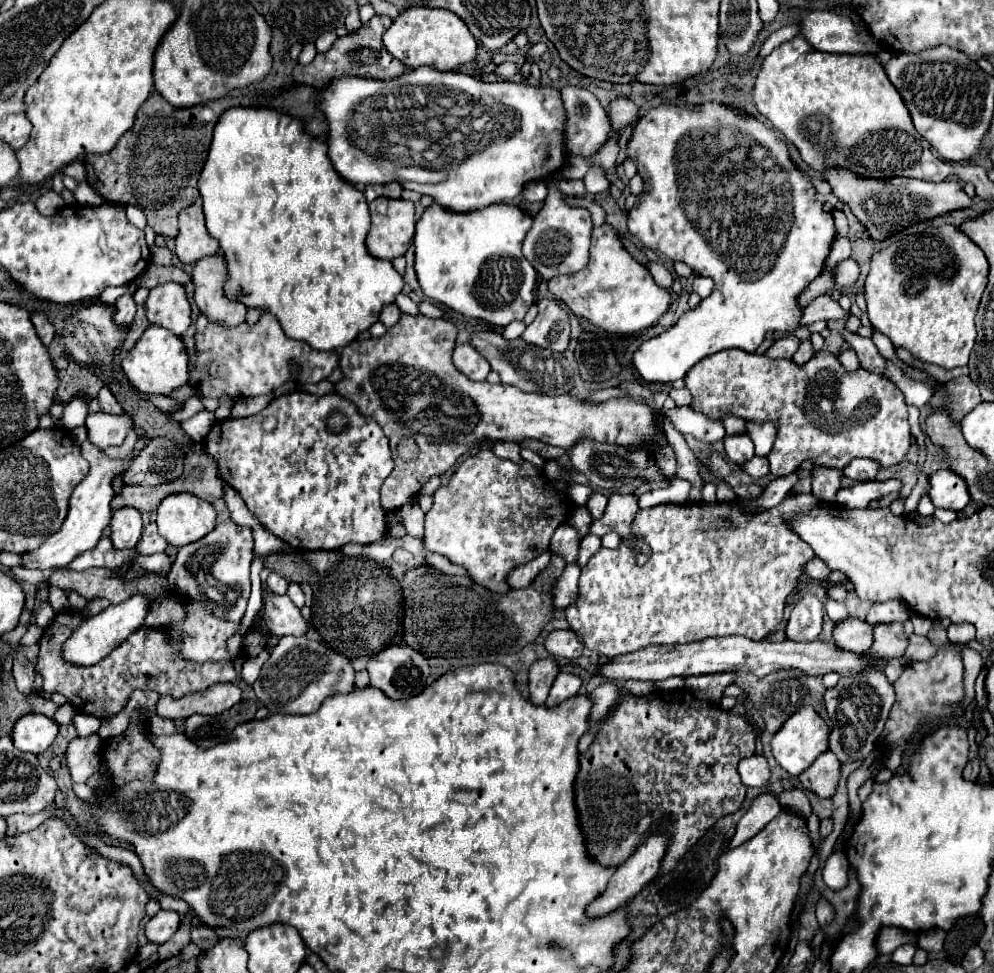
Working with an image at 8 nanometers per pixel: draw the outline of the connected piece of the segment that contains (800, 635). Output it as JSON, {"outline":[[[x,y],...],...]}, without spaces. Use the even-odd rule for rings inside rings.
{"outline":[[[806,593],[792,609],[786,625],[786,637],[790,641],[816,641],[822,631],[824,607],[814,593]]]}

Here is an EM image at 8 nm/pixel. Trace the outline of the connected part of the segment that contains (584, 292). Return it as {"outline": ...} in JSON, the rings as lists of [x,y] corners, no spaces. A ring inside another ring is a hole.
{"outline":[[[608,223],[592,229],[588,265],[580,273],[550,279],[548,291],[558,301],[564,301],[576,317],[584,317],[606,333],[616,335],[634,335],[652,327],[670,305],[670,293],[658,287],[650,271],[632,259],[632,255],[624,249],[618,231]]]}

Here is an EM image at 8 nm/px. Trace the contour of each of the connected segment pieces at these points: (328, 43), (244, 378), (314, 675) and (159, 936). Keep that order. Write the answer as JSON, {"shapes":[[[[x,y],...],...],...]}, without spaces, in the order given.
{"shapes":[[[[326,33],[326,35],[320,35],[318,39],[316,39],[316,51],[318,53],[326,53],[330,47],[332,47],[332,43],[338,39],[338,35],[336,33]]],[[[262,315],[254,327],[246,323],[226,331],[224,327],[210,323],[206,331],[196,333],[198,363],[190,367],[190,385],[200,387],[204,397],[230,395],[236,399],[272,393],[292,377],[292,363],[298,365],[298,383],[318,383],[326,379],[338,367],[338,355],[334,351],[314,351],[304,341],[288,339],[272,315]]],[[[282,637],[252,687],[270,713],[306,715],[318,711],[324,699],[336,691],[350,691],[354,687],[354,669],[346,657],[308,637]]],[[[160,909],[148,923],[144,929],[144,935],[150,943],[154,945],[162,945],[166,943],[180,927],[180,917],[174,911],[164,911]]]]}

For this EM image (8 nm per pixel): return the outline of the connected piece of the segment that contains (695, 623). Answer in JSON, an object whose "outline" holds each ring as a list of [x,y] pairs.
{"outline":[[[788,495],[780,505],[764,513],[744,513],[738,503],[716,505],[656,505],[642,509],[634,523],[634,537],[652,547],[652,555],[644,565],[636,565],[630,541],[618,549],[600,549],[580,575],[580,599],[566,609],[570,627],[580,635],[584,645],[606,657],[616,657],[644,649],[648,645],[692,643],[708,637],[742,635],[762,641],[772,633],[784,613],[786,597],[798,585],[802,567],[814,557],[814,551],[794,531],[786,519],[796,513],[808,513],[814,495]]]}

